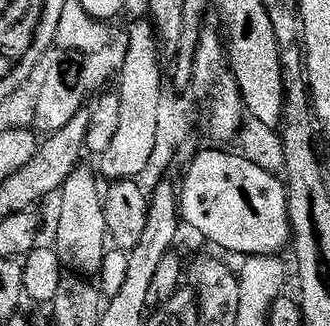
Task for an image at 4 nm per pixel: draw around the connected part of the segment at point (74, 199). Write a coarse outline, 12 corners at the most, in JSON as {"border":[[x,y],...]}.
{"border":[[80,165],[60,192],[54,252],[65,270],[101,272],[104,195]]}

